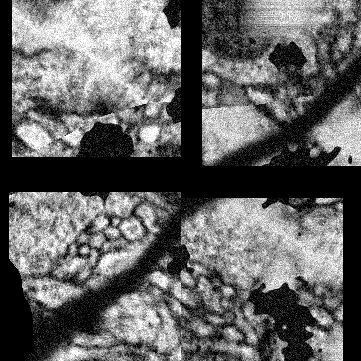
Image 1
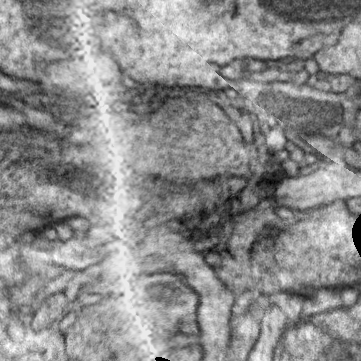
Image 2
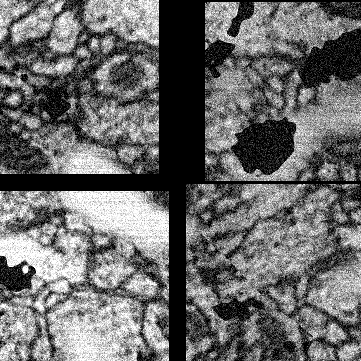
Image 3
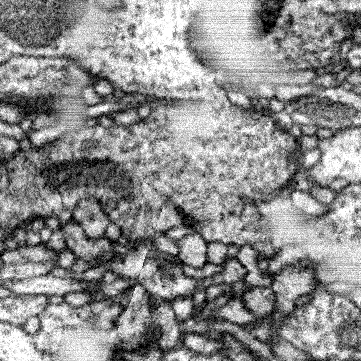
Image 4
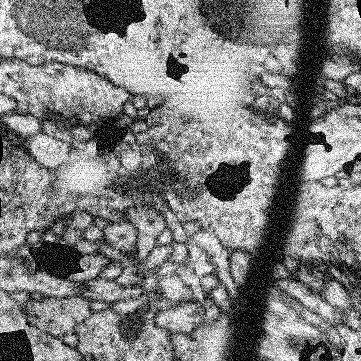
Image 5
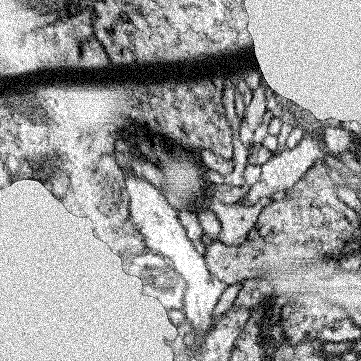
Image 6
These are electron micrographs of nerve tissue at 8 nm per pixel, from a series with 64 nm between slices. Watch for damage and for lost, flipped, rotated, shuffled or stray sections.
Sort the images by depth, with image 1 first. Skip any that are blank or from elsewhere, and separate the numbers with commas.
1, 5, 4, 2, 6, 3

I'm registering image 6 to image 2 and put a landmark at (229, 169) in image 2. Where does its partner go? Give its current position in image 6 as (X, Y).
(210, 147)

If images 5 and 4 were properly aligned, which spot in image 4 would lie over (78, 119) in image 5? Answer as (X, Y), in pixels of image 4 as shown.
(30, 112)

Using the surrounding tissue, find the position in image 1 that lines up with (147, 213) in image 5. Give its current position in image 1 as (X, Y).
(156, 217)

